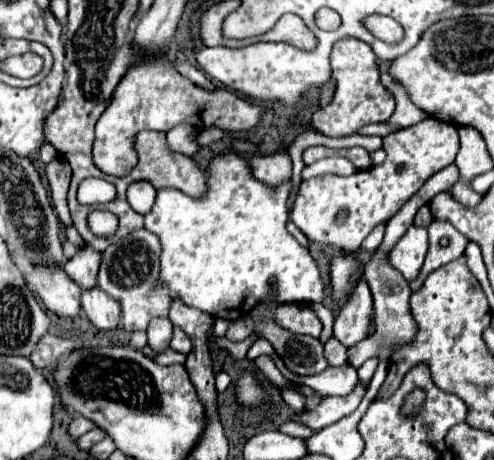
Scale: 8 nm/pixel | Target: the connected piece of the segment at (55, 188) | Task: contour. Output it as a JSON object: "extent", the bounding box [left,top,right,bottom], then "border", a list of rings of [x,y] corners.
{"extent":[46,157,72,227],"border":[[[56,157],[46,165],[46,179],[50,187],[50,195],[54,201],[54,207],[58,211],[58,217],[64,227],[72,227],[72,217],[66,205],[66,193],[68,193],[68,183],[70,183],[70,165],[62,159]]]}

